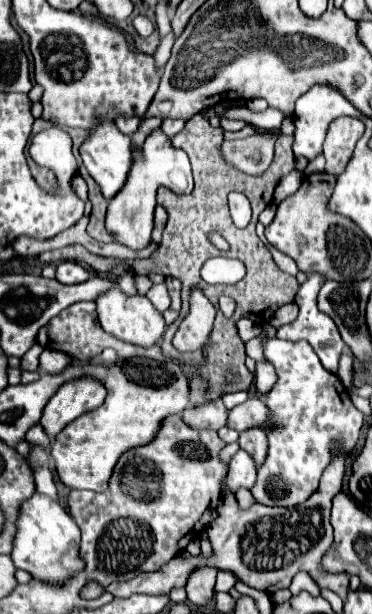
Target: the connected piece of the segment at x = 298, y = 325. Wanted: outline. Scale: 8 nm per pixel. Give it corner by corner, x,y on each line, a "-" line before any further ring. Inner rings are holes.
308,276
308,280
300,286
300,290
296,294
296,304
300,306
300,314
298,314
298,318
292,324
280,326
278,328
278,336
282,340
306,340
314,348
318,358
322,360
322,366
328,372
336,374
338,372
338,360
340,360
342,350
344,350
344,340
340,338
340,332
336,328
334,320
330,316
326,316
324,312
320,312
318,306
316,306
316,292
320,290
322,282
324,282
324,276

